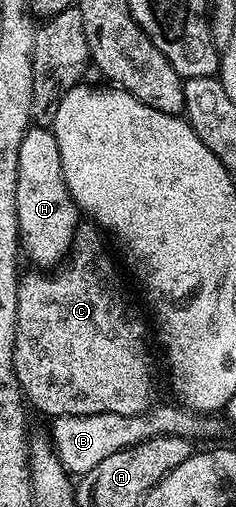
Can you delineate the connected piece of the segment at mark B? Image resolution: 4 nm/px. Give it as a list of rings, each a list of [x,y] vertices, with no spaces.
[[[158,403],[138,415],[103,412],[100,415],[55,417],[49,424],[51,427],[48,439],[52,442],[52,448],[58,454],[64,469],[73,476],[81,477],[86,471],[92,471],[102,463],[107,456],[148,439],[170,434],[178,438],[198,441],[198,439],[214,437],[219,433],[219,425],[212,421],[214,419],[209,414],[194,412],[176,403],[171,404]]]

